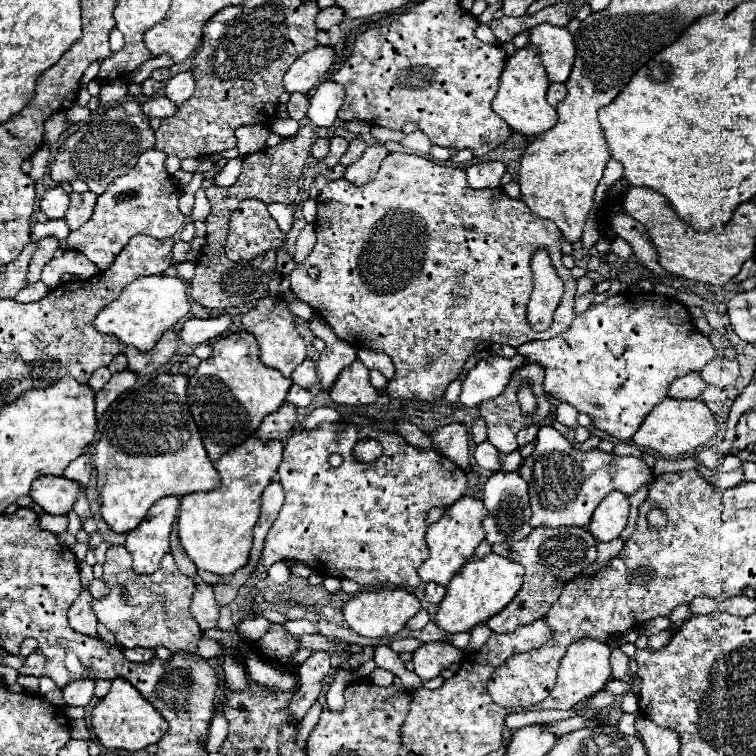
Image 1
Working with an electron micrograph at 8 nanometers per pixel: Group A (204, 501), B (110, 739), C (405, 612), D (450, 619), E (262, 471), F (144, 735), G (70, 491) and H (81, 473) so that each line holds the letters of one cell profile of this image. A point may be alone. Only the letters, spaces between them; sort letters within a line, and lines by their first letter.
A E
B F
C
D
G
H

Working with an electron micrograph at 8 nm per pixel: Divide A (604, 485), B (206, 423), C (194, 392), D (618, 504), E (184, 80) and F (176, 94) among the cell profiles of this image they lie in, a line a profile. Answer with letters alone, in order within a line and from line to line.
A
B C
D
E F

